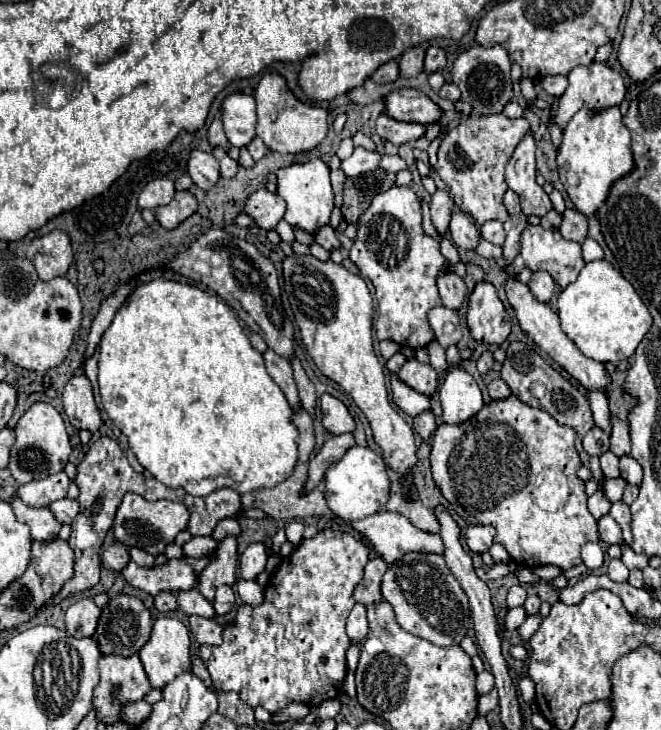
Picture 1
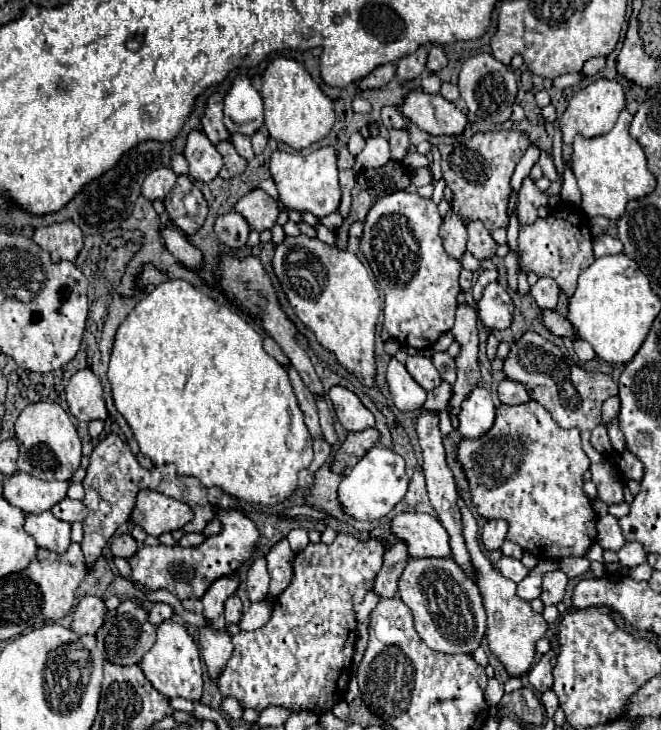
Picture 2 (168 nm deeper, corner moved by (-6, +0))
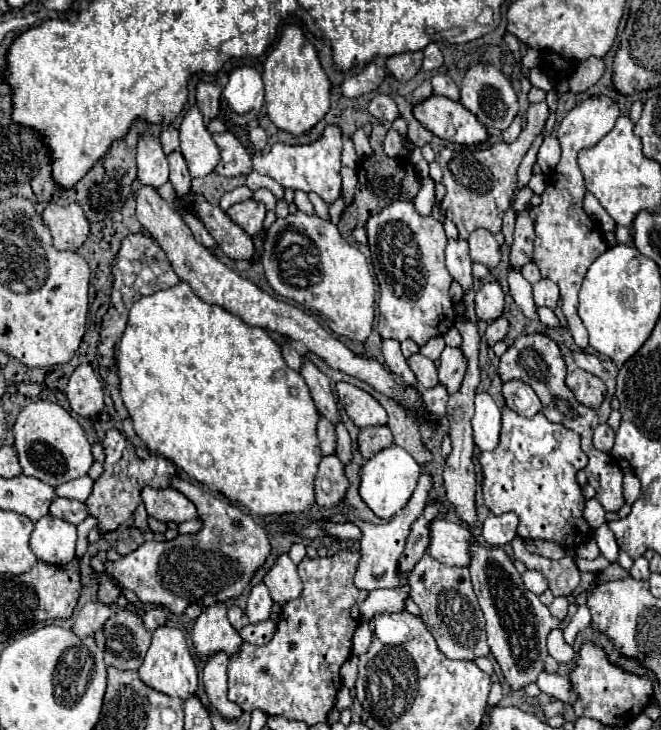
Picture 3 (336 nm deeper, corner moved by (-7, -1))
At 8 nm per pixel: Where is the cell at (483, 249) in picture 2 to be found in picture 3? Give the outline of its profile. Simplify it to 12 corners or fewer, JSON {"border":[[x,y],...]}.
{"border":[[486,228],[470,234],[470,258],[498,266],[500,246]]}

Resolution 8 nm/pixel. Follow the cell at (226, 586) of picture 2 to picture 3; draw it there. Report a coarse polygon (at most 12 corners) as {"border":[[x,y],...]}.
{"border":[[224,602],[204,608],[192,642],[202,662],[242,644]]}

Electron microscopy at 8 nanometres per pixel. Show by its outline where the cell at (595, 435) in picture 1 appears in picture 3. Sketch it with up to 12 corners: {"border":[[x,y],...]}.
{"border":[[608,424],[594,430],[594,446],[610,452],[614,446],[614,430]]}

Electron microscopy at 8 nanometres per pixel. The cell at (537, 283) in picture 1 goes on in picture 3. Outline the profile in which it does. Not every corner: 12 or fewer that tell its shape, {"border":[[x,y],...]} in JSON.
{"border":[[552,280],[532,286],[536,306],[556,308],[560,294]]}

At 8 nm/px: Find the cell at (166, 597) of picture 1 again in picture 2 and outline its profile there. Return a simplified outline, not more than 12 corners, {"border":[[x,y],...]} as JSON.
{"border":[[155,603],[149,621],[161,625],[173,615],[171,605]]}

